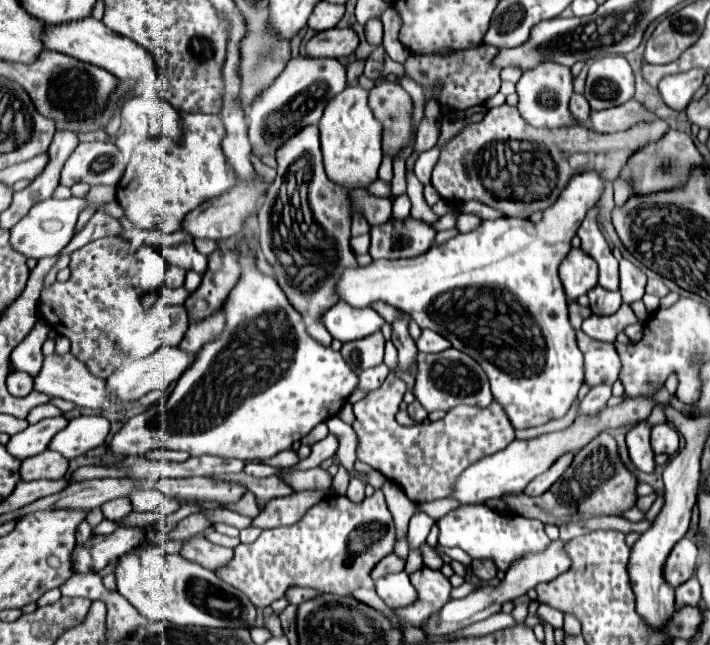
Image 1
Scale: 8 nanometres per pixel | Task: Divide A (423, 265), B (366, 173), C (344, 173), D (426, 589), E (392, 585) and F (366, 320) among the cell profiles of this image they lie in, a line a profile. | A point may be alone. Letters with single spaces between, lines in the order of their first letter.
A
B C
D
E
F

